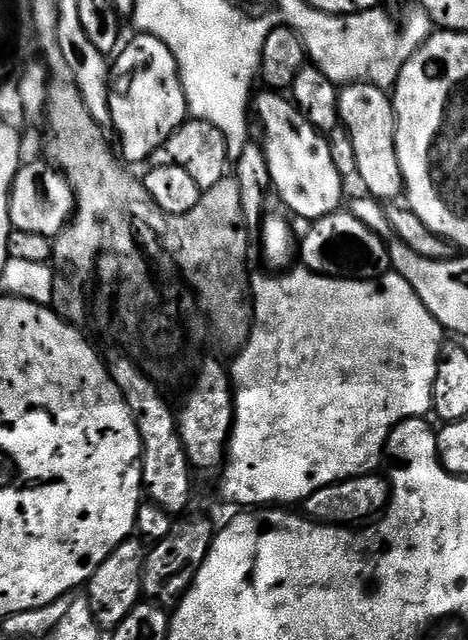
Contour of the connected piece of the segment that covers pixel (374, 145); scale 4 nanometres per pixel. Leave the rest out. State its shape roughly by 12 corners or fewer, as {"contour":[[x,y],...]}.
{"contour":[[341,88],[338,117],[365,194],[403,194],[393,98]]}

